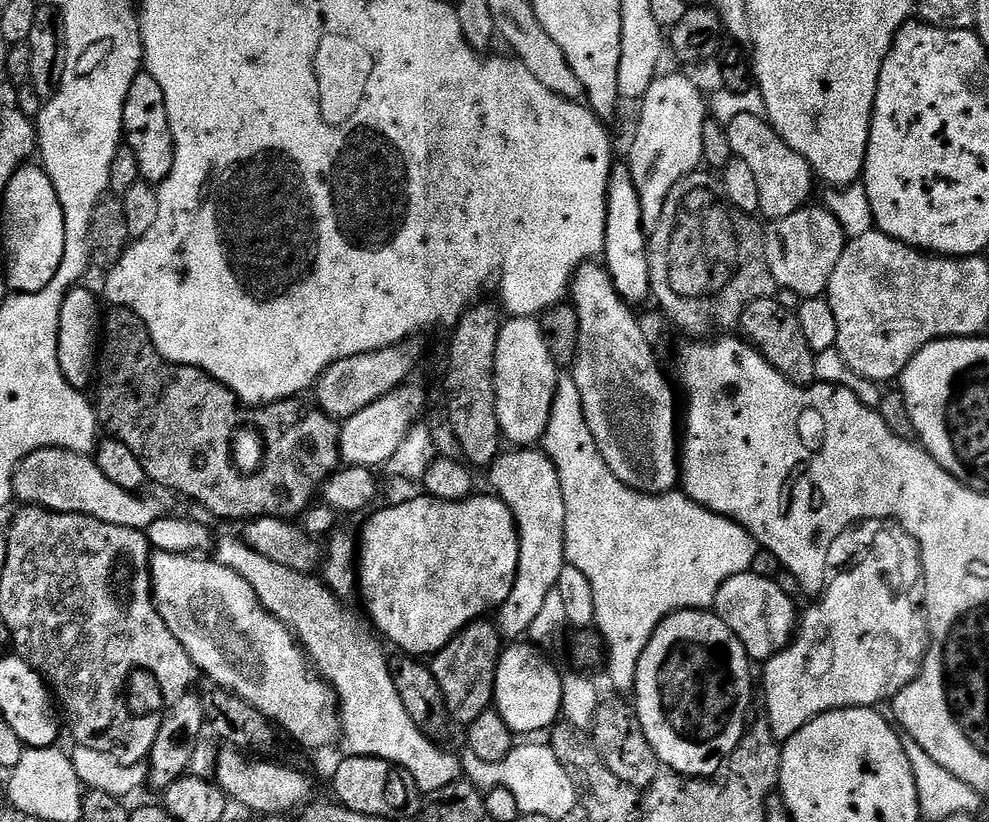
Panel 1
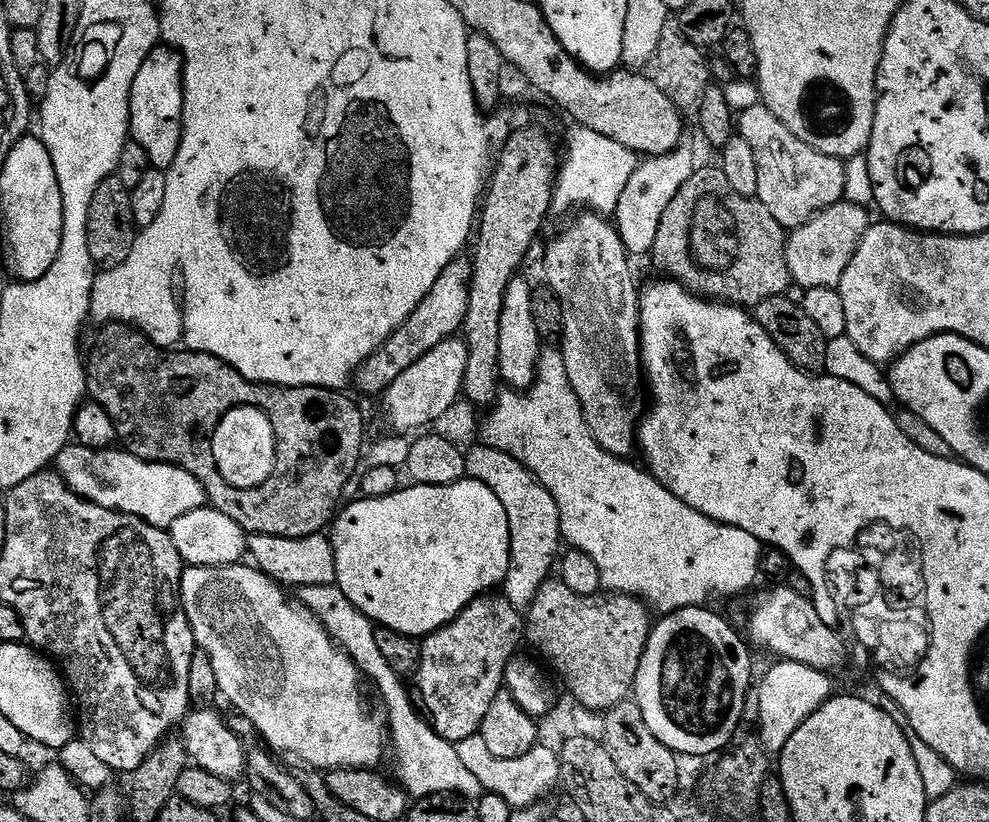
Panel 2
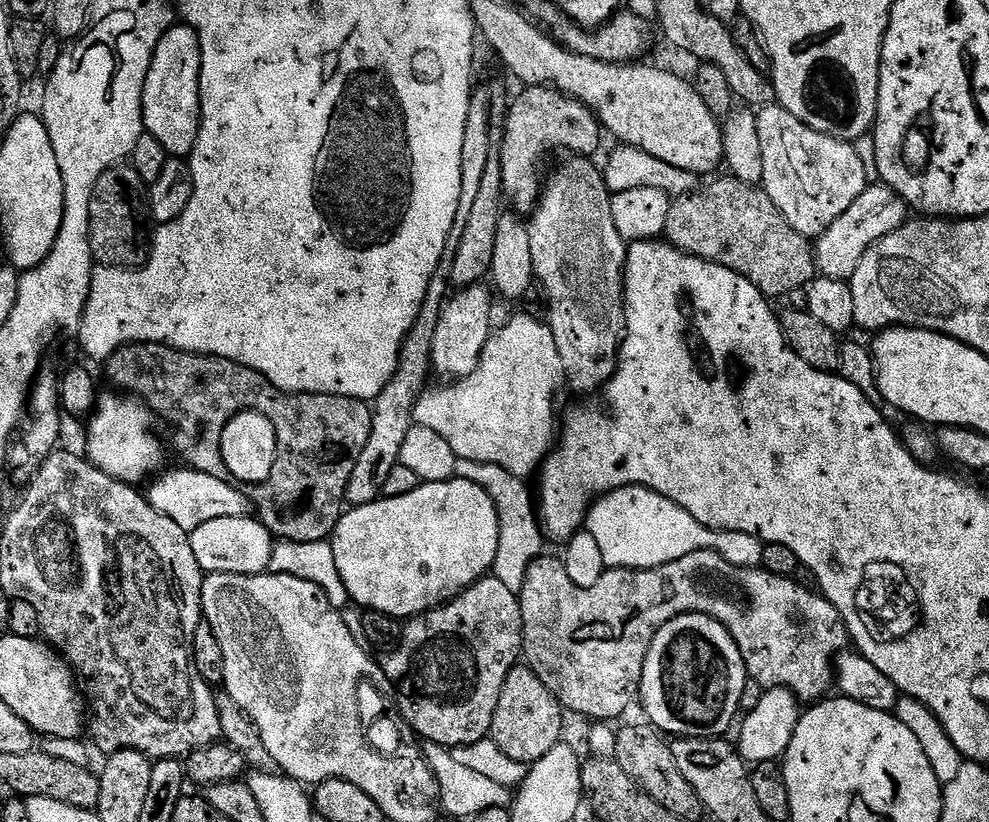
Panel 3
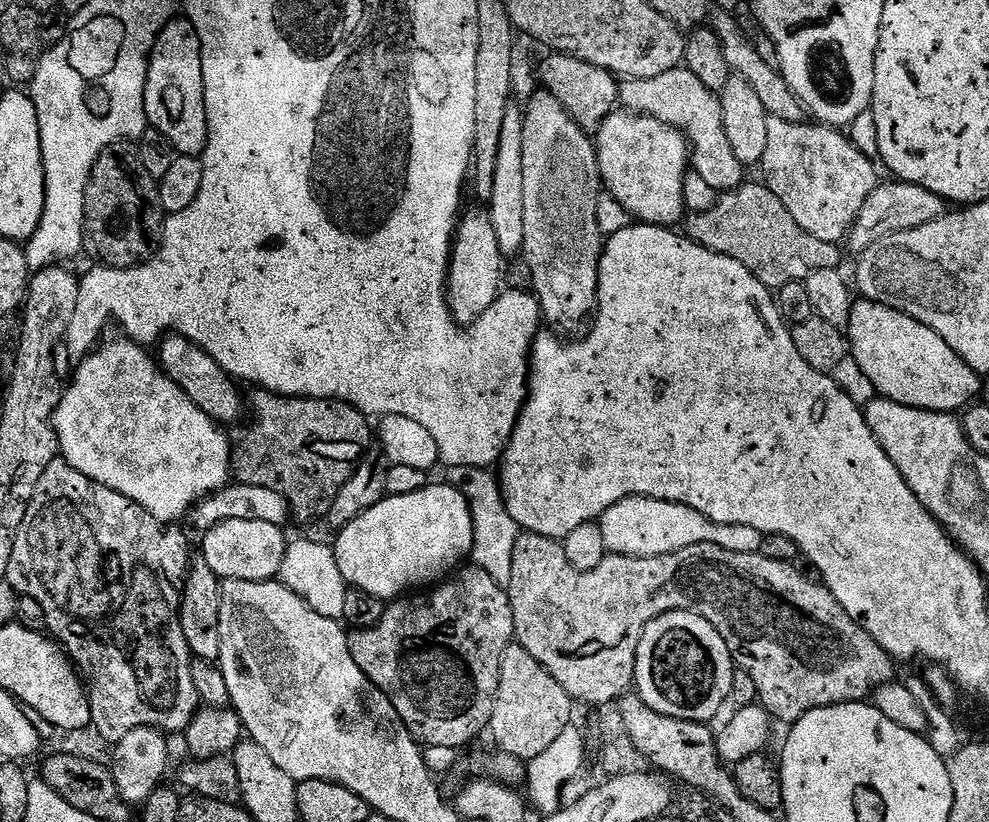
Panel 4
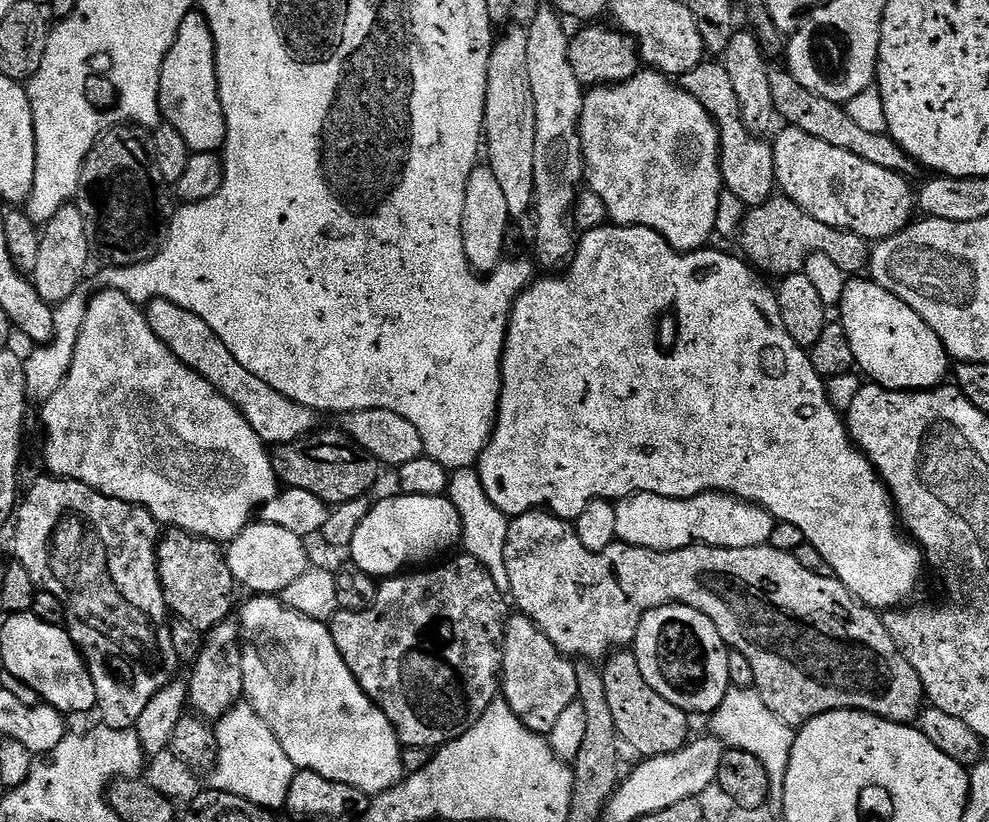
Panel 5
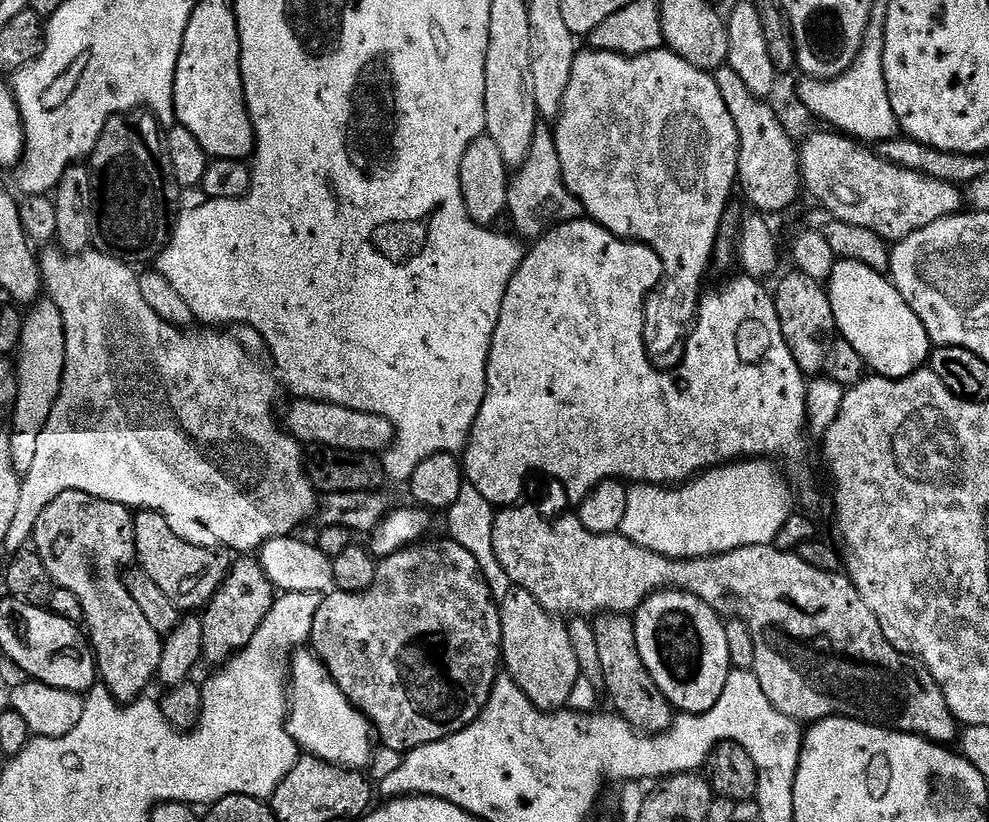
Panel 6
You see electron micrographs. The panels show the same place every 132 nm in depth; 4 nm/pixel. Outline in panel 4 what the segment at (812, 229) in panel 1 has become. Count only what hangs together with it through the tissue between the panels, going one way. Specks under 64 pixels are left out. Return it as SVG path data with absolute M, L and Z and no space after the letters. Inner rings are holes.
M903 182L891 183L877 183L870 198L866 198L866 206L862 206L854 226L848 231L846 245L848 244L849 250L856 252L855 254L862 254L867 248L873 248L878 241L890 234L914 230L918 226L926 226L926 222L934 222L944 216L946 201L938 194L930 194L930 190L922 186Z

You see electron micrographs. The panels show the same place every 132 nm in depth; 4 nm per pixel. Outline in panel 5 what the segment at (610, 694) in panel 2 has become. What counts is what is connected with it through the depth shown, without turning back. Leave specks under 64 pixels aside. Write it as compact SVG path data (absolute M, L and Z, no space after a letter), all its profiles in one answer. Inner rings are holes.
M537 510L515 517L508 525L506 574L510 574L511 603L515 607L517 604L520 607L517 609L523 615L529 616L542 630L542 634L546 634L546 638L550 638L550 642L554 642L556 649L569 658L583 658L585 661L591 662L603 661L609 654L627 649L635 641L638 626L647 612L667 604L685 604L706 614L706 618L710 618L710 622L714 622L714 626L718 626L718 634L722 634L729 649L742 654L750 662L751 669L754 670L755 692L761 696L762 702L788 725L799 726L822 714L838 710L869 712L871 716L877 716L895 724L912 724L919 721L920 714L926 707L922 678L918 678L918 670L914 670L914 666L910 666L910 662L906 662L906 658L900 652L894 638L890 638L890 630L886 630L883 615L877 609L869 608L867 604L857 600L849 588L835 576L819 577L817 574L812 574L810 570L805 570L802 562L798 562L793 553L774 549L768 544L759 544L753 548L715 548L705 544L691 544L678 550L659 552L642 546L617 542L606 546L606 550L601 552L591 552L586 550L586 546L582 546L575 527L569 521L559 520L547 510Z

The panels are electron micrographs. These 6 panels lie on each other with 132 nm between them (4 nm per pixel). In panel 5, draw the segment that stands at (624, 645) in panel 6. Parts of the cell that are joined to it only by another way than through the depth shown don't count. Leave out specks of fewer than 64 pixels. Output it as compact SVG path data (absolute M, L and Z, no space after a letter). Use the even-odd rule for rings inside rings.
M617 650L611 653L603 661L602 673L617 734L626 742L630 742L643 758L670 754L689 743L689 713L674 706L674 702L666 702L666 698L654 691L650 682L646 682L646 678L642 678L635 651Z

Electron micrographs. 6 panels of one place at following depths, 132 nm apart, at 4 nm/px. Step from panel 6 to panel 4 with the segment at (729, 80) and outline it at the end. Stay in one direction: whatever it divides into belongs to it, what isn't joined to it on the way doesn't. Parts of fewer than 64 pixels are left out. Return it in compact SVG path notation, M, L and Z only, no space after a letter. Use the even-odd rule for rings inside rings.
M681 66L666 70L666 74L658 74L658 78L625 79L620 84L619 103L627 111L652 116L682 132L688 139L691 171L697 172L708 185L714 186L716 193L723 194L740 187L746 168L738 162L738 158L734 158L734 150L730 150L730 142L722 126L719 95L709 90L695 74L690 74L688 68Z

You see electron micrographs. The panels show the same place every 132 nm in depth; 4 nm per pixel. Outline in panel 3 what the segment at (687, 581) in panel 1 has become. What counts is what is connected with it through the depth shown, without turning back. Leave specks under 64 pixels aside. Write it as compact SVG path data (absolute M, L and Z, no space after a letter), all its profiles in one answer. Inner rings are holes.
M520 312L489 337L479 362L470 375L451 381L448 386L425 389L413 408L413 423L434 430L449 443L457 459L497 464L515 477L526 480L550 454L558 436L556 398L567 383L565 367L555 345L553 331L537 317ZM618 488L599 497L588 512L586 530L594 534L608 568L657 568L695 552L718 553L726 562L743 568L758 568L765 545L757 536L741 532L716 532L702 526L698 518L686 514L682 506L670 502L649 488Z

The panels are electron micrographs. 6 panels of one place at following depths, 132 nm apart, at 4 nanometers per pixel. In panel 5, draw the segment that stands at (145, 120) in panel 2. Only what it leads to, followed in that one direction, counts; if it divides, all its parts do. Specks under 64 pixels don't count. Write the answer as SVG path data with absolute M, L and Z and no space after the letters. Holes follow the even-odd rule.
M199 10L186 14L182 26L178 26L178 38L174 38L174 46L170 46L170 54L162 62L158 98L163 123L174 126L182 134L189 153L219 153L223 149L226 118L218 98L214 34L210 34L210 26Z

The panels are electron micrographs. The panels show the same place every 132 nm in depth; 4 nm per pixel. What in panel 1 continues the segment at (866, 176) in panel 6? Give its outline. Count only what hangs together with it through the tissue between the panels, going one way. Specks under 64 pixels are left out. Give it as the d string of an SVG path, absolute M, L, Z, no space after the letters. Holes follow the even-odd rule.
M740 112L732 121L727 121L726 131L730 138L730 150L735 159L746 162L746 166L750 166L754 179L758 181L758 202L760 203L759 215L765 216L765 221L781 220L790 214L794 214L800 208L805 207L809 203L808 200L812 196L812 180L814 181L814 173L812 167L806 162L806 158L802 158L802 154L798 154L786 143L783 138L773 130L771 124L763 115L755 116L752 112Z

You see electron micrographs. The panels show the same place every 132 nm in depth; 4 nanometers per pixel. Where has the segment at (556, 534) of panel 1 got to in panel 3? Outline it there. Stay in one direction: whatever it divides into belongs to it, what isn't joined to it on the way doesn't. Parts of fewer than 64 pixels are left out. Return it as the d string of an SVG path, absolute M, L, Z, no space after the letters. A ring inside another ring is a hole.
M457 459L456 476L461 480L469 480L490 496L494 502L494 510L498 512L498 552L494 554L491 575L498 578L510 590L520 593L526 580L526 570L545 551L546 537L540 527L538 508L534 498L528 494L523 479L510 474L497 464L474 462Z

